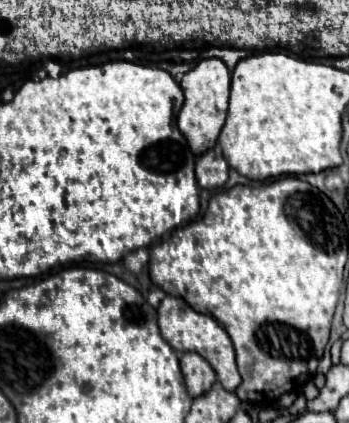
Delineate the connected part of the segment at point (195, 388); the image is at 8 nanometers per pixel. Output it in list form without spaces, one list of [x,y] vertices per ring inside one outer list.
[[[191,351],[181,353],[179,365],[181,365],[181,373],[185,377],[185,385],[191,397],[199,397],[205,391],[209,391],[217,379],[213,367],[199,353],[191,353]]]

